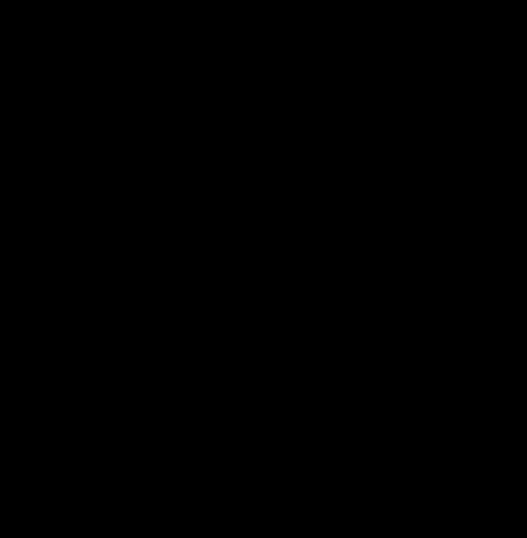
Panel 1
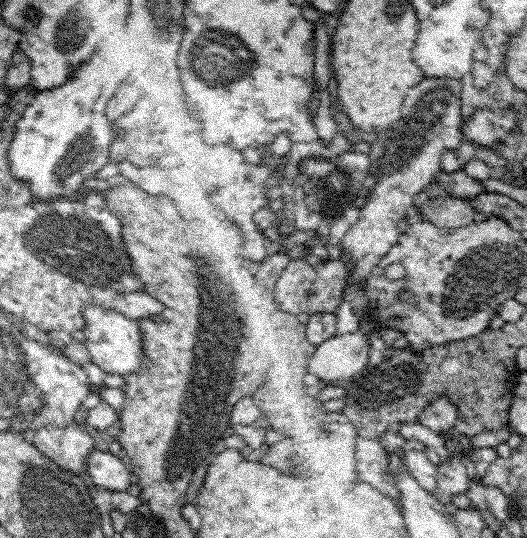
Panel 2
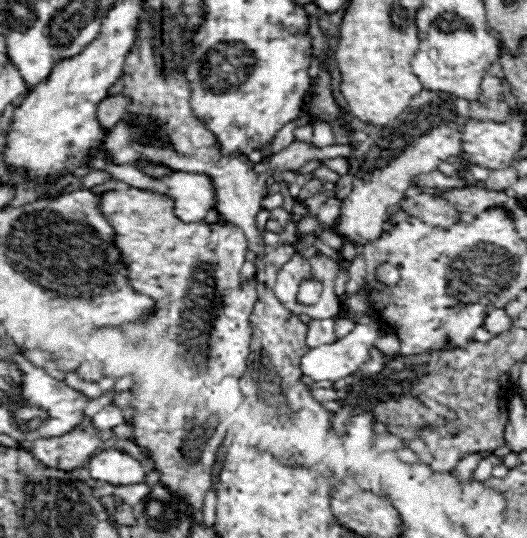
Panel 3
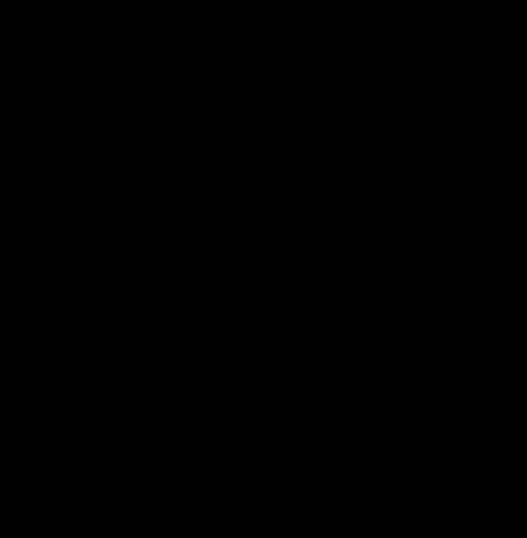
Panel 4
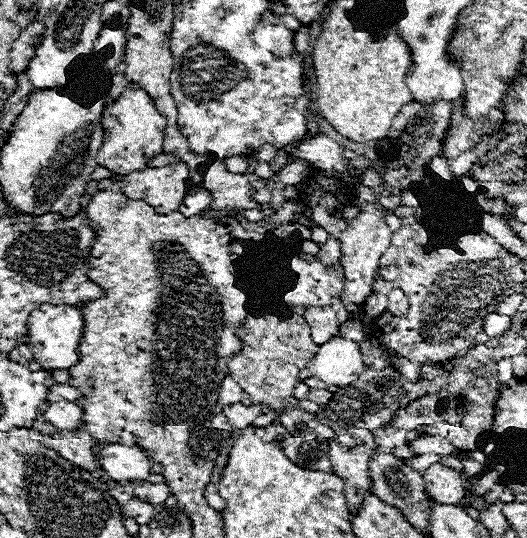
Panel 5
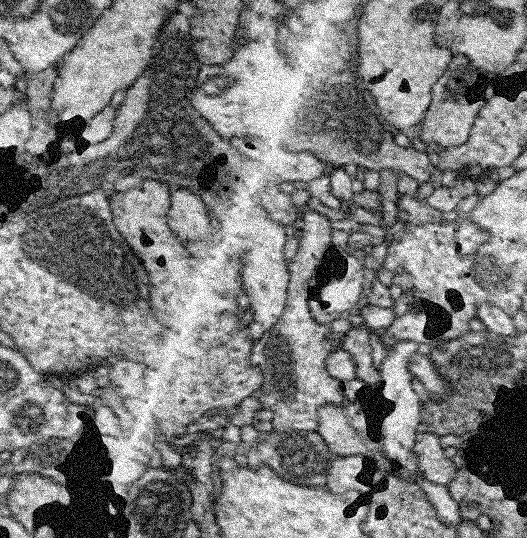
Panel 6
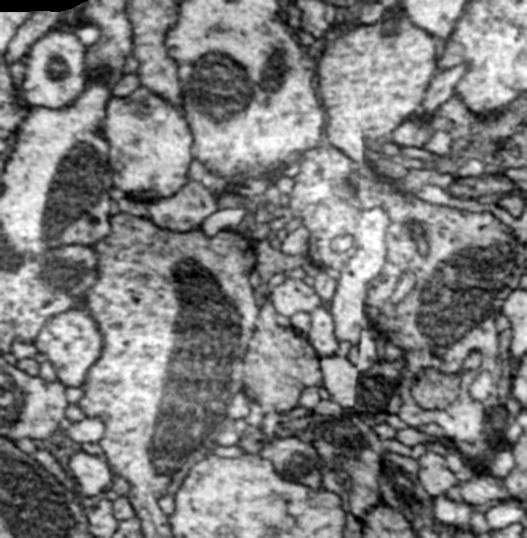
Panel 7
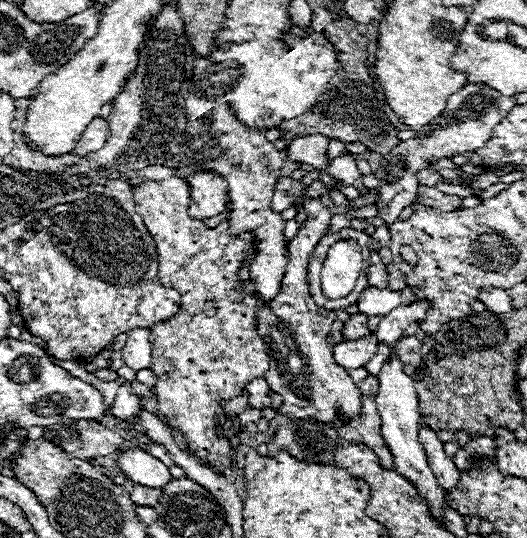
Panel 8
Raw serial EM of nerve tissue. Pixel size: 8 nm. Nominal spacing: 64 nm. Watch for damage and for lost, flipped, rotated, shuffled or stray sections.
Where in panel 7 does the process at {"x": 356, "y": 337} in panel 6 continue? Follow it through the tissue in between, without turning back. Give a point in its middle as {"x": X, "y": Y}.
{"x": 322, "y": 333}

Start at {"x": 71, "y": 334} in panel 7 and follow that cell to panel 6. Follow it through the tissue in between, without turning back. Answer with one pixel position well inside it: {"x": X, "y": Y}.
{"x": 126, "y": 376}

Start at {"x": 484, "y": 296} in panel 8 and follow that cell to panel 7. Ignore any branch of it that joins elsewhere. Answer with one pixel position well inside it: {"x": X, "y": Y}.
{"x": 520, "y": 306}

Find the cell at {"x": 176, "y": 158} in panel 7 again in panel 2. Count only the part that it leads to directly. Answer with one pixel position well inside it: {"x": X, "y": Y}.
{"x": 141, "y": 138}

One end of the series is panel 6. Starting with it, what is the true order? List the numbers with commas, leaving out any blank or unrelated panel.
6, 8, 3, 2, 5, 7

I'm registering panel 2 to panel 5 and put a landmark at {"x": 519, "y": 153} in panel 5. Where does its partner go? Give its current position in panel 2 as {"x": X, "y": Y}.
{"x": 525, "y": 133}

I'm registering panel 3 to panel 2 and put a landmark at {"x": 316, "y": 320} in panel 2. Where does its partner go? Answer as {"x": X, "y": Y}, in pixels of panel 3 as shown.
{"x": 314, "y": 319}

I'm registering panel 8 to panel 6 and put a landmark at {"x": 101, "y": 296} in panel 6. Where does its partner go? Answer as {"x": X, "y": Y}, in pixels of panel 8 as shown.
{"x": 119, "y": 277}

